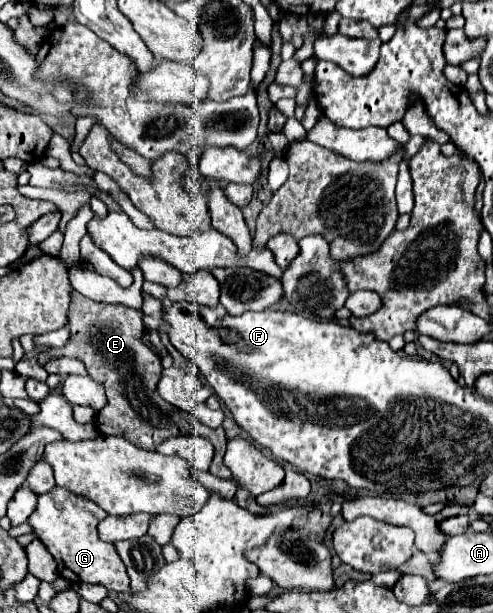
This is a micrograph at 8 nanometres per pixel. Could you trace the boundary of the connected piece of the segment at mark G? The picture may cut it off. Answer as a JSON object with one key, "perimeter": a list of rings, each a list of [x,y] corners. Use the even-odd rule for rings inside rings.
{"perimeter":[[[56,486],[50,492],[38,496],[38,506],[30,514],[28,524],[32,526],[36,536],[44,542],[48,552],[54,556],[58,564],[58,574],[62,578],[70,582],[100,584],[116,592],[130,592],[130,580],[126,576],[124,564],[114,544],[98,538],[96,526],[104,516],[106,512],[100,506],[96,506],[92,500]]]}

